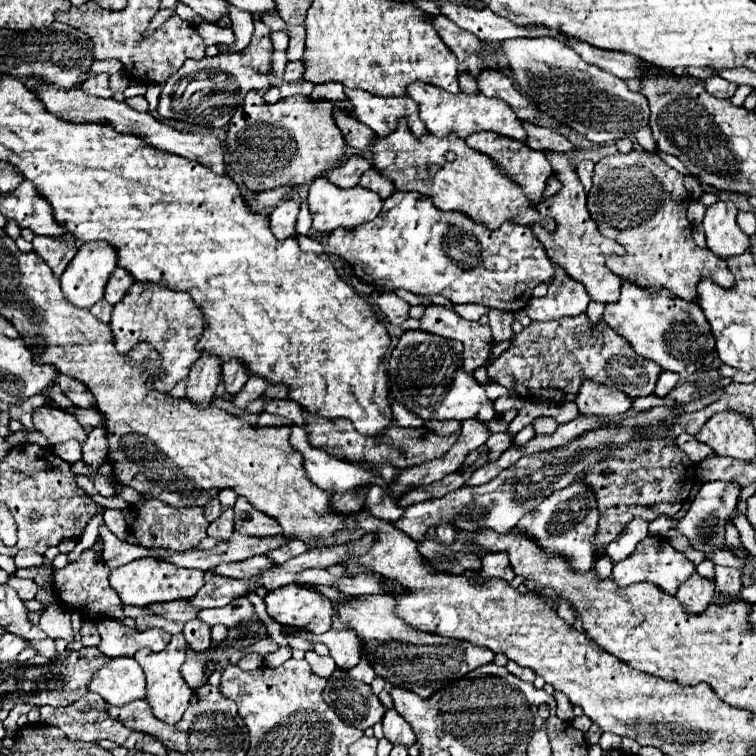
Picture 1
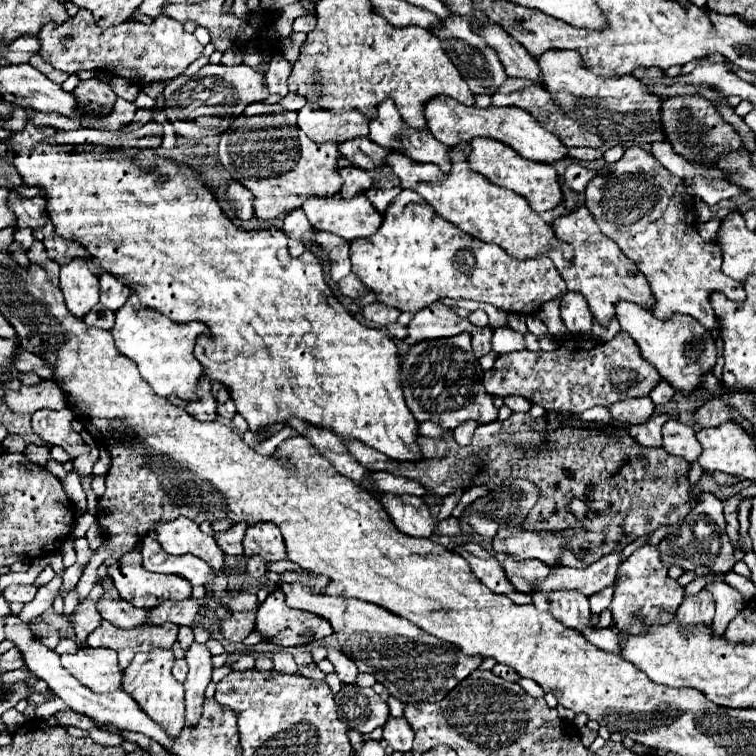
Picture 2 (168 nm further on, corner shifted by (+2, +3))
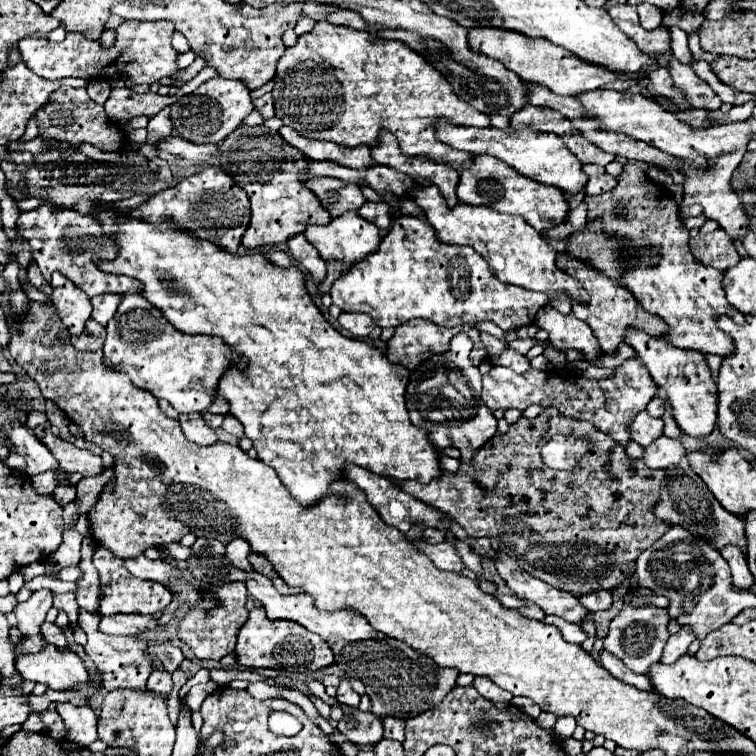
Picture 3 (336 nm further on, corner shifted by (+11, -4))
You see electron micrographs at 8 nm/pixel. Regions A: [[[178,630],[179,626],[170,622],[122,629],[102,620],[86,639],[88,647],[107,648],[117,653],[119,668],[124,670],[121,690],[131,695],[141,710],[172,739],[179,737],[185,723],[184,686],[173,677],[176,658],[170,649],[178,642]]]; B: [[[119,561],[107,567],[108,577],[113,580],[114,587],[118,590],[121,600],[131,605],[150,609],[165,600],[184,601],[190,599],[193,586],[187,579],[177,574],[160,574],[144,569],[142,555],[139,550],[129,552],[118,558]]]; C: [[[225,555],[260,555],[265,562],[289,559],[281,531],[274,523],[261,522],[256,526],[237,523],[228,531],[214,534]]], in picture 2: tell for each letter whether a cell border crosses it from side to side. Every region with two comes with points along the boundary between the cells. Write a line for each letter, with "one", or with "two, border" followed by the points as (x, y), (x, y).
A: two, border (169, 649), (161, 648), (148, 652), (138, 652), (123, 669)
B: one
C: two, border (248, 526), (243, 538), (244, 553)

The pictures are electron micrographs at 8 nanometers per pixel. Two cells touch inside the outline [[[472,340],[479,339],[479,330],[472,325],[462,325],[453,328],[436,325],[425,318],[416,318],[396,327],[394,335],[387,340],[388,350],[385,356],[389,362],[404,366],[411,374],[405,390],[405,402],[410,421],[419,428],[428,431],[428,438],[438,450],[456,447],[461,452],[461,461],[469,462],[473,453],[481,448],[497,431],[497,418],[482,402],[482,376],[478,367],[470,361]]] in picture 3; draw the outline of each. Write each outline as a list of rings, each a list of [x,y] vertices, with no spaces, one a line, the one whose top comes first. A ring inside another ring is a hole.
[[[425,318],[412,319],[396,327],[392,338],[387,340],[388,350],[385,356],[389,362],[413,371],[433,354],[449,349],[450,340],[460,332],[480,342],[479,330],[472,325],[447,328],[432,321],[425,321]]]
[[[464,332],[457,333],[450,340],[449,349],[433,354],[428,360],[419,364],[416,370],[411,371],[405,390],[405,402],[412,424],[425,428],[428,431],[429,440],[438,450],[450,446],[456,447],[461,452],[460,460],[464,462],[471,461],[473,453],[497,431],[497,418],[494,417],[493,411],[482,402],[482,376],[478,367],[470,361],[472,349],[472,339]]]

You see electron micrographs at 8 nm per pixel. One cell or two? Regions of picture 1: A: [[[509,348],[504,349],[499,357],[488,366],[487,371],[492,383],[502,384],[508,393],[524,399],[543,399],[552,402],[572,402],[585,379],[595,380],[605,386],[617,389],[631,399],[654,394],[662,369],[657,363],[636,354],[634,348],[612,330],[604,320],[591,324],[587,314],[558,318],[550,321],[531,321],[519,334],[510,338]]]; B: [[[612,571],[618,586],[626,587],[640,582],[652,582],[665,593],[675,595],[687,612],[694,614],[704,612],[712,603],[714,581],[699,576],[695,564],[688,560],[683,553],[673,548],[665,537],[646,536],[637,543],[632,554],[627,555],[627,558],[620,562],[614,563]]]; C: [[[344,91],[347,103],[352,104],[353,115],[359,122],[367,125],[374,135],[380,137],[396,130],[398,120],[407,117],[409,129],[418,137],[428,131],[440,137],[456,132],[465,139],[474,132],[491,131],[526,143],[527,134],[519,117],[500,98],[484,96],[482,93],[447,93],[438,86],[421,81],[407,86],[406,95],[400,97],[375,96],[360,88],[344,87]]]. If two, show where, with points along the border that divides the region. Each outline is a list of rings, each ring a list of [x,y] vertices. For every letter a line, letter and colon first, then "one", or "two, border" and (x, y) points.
A: one
B: two, border (695, 571), (675, 590), (674, 594)
C: two, border (406, 95), (418, 106), (419, 119), (428, 130)

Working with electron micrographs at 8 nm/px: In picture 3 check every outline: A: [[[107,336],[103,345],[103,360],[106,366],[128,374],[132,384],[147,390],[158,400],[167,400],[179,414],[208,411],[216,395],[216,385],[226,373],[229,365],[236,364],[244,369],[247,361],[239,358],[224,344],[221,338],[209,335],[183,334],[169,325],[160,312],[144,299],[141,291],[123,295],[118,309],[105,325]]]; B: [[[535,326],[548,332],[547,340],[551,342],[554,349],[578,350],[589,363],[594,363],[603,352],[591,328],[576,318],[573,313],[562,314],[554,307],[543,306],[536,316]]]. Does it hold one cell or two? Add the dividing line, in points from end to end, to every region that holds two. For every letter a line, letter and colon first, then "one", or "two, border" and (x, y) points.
A: one
B: one

